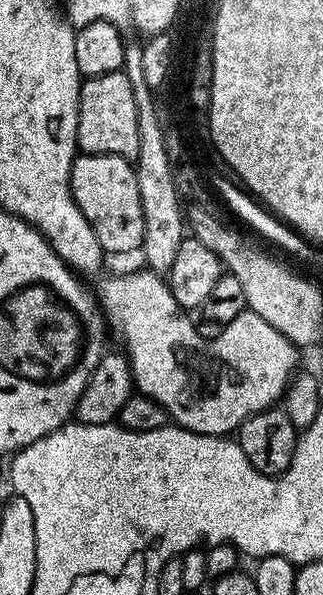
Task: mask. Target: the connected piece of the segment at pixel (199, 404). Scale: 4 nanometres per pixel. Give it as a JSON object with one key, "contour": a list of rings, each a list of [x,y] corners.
{"contour":[[[141,267],[138,273],[121,273],[118,277],[103,278],[98,283],[97,289],[95,285],[95,296],[104,312],[108,328],[112,332],[114,329],[125,340],[123,352],[129,358],[129,366],[133,372],[133,383],[136,392],[151,398],[155,403],[161,405],[168,413],[168,416],[180,428],[190,429],[192,433],[202,433],[203,435],[211,435],[212,437],[223,437],[232,434],[251,415],[255,415],[264,409],[274,408],[284,398],[286,389],[289,388],[289,384],[295,376],[297,353],[299,353],[298,346],[291,344],[279,331],[275,331],[275,327],[271,327],[271,323],[267,323],[267,319],[259,319],[259,315],[244,311],[239,315],[235,315],[230,322],[224,324],[222,334],[217,339],[214,341],[205,341],[196,334],[194,318],[189,318],[192,316],[186,310],[182,309],[179,303],[175,303],[175,295],[171,295],[168,280],[162,274],[152,272],[148,268]]]}

